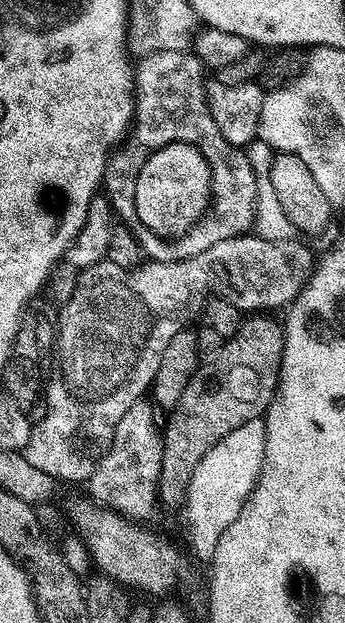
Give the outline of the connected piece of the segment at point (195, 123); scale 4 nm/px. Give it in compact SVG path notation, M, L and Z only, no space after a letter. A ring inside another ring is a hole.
M159 50L155 54L147 54L136 61L133 69L133 119L128 140L129 152L136 160L133 161L125 152L114 151L107 160L103 192L108 196L120 221L128 224L149 260L179 262L181 259L189 259L211 250L211 246L215 246L215 242L223 242L223 238L239 236L253 228L253 215L257 209L255 166L240 147L234 147L221 136L205 101L206 79L207 72L200 58L187 50ZM168 143L193 144L201 152L209 164L210 186L216 197L216 220L198 224L192 235L186 236L185 240L178 236L170 240L158 236L141 224L136 213L138 162L148 159L150 153Z

